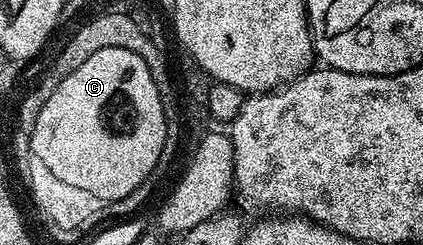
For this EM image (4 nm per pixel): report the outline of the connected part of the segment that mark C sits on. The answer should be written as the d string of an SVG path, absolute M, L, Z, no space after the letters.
M104 46L101 50L94 51L82 64L78 64L78 68L74 68L74 72L70 72L70 76L66 76L66 80L62 80L62 84L58 84L58 88L54 88L50 100L46 100L46 104L42 104L42 112L38 112L38 120L30 131L30 138L32 138L30 154L41 167L45 166L48 174L60 174L60 178L64 178L64 182L72 182L72 186L84 186L84 191L92 190L93 196L104 194L104 203L113 202L122 200L122 196L130 196L130 192L134 192L134 188L145 185L149 181L148 177L155 172L156 165L159 164L160 157L164 154L168 134L170 134L170 127L166 124L162 96L158 92L158 84L154 84L154 76L150 76L150 68L146 68L146 60L142 60L142 56L138 56L126 48L106 48Z

